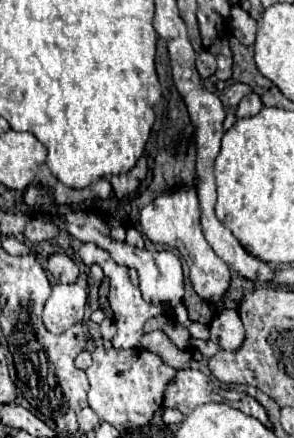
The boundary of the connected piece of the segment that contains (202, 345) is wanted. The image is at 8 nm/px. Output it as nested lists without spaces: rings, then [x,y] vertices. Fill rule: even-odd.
[[[189,338],[189,344],[191,344],[195,350],[199,350],[205,358],[215,356],[217,350],[219,350],[219,346],[217,346],[213,340],[195,340],[195,338]]]

